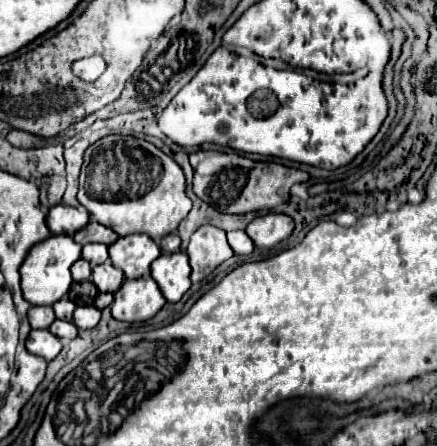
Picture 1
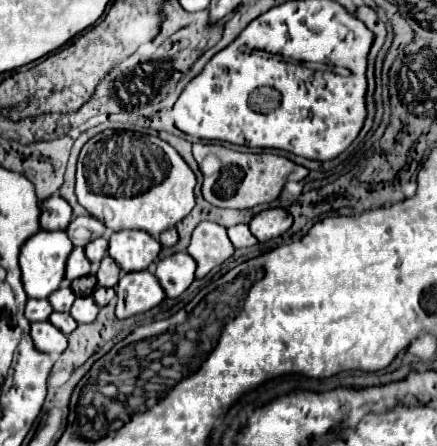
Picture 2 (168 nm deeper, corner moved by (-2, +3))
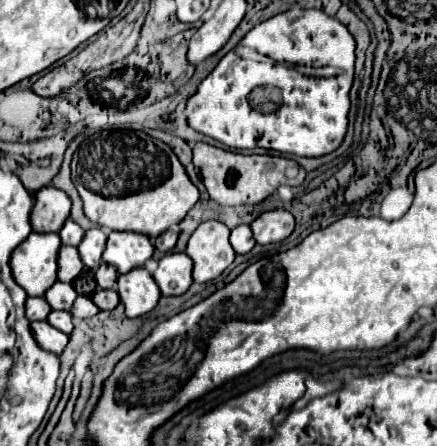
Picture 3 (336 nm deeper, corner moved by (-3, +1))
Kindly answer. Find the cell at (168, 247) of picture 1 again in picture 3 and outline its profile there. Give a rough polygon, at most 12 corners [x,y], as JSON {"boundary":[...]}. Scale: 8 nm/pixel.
{"boundary":[[169,228],[155,240],[155,248],[171,252],[177,242],[177,228]]}

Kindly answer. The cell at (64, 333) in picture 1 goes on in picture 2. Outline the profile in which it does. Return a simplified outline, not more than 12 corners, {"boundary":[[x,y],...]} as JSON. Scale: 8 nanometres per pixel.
{"boundary":[[52,312],[50,322],[66,336],[76,330],[76,320],[66,312]]}

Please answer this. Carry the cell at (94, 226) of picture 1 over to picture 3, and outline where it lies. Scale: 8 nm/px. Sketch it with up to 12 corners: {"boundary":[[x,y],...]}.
{"boundary":[[73,220],[63,224],[59,236],[65,246],[79,246],[85,230]]}

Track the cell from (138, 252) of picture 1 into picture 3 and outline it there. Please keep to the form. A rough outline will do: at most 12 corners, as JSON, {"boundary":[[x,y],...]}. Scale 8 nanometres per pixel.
{"boundary":[[111,232],[103,260],[121,274],[153,256],[145,234]]}

